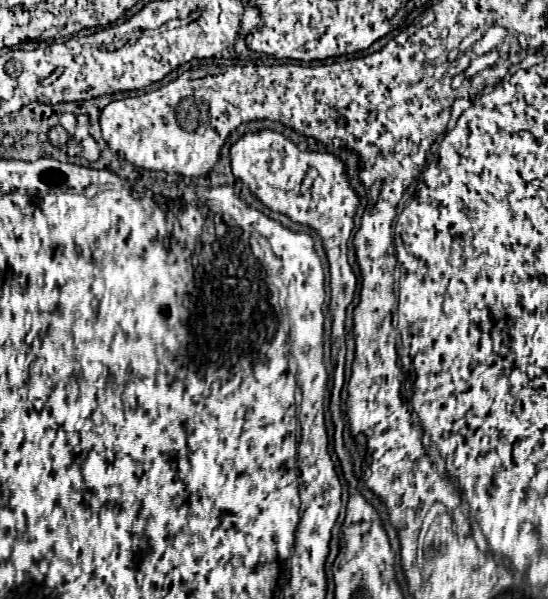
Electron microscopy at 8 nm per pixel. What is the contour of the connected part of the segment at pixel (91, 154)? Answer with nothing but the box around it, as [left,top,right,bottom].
[80,136,100,162]

